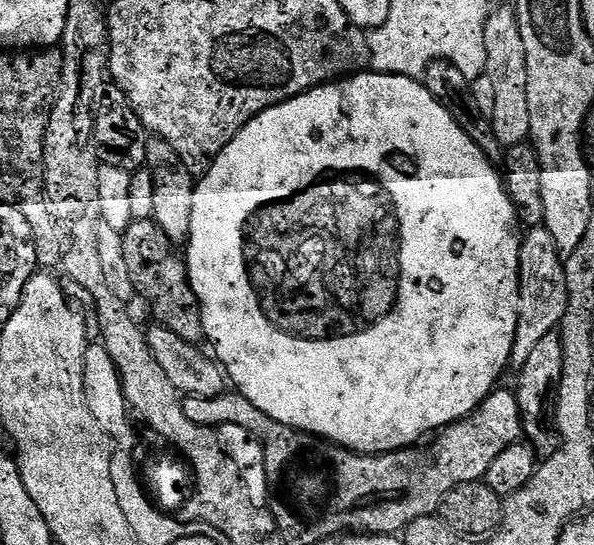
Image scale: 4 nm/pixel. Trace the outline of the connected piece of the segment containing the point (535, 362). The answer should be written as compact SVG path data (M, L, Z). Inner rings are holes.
M559 332L546 335L534 346L534 351L526 358L526 363L519 373L520 378L517 379L516 385L514 384L514 392L524 428L523 436L535 451L537 458L543 459L554 455L554 451L560 446L556 426L550 416L554 394L559 389L562 379L562 343Z

